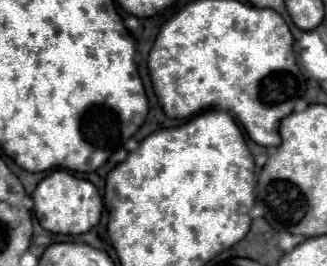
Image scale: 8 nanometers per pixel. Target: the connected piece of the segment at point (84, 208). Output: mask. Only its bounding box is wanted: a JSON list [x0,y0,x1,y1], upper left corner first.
[32,170,104,234]

